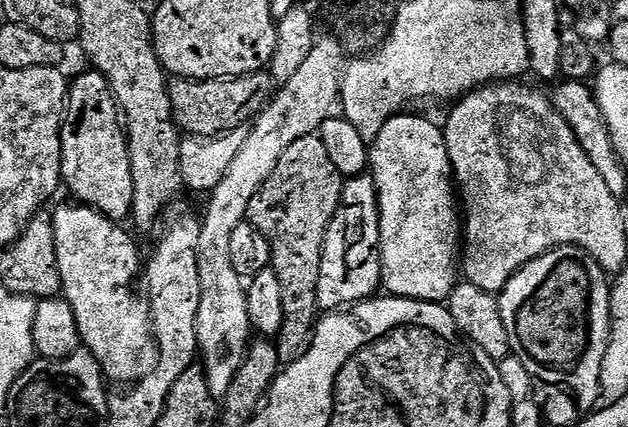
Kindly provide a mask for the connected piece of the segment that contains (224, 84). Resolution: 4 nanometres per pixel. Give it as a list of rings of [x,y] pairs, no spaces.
[[[264,70],[243,74],[241,78],[176,78],[168,84],[173,119],[185,135],[193,138],[218,138],[240,126],[249,125],[272,101],[273,93],[272,78]]]

